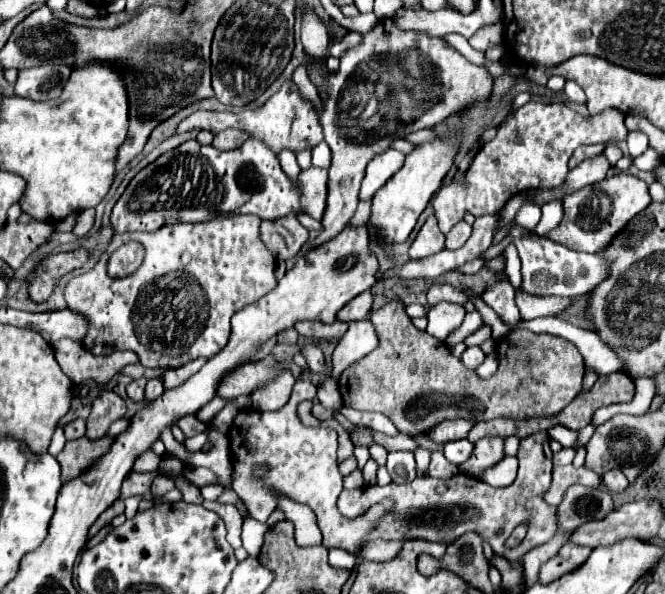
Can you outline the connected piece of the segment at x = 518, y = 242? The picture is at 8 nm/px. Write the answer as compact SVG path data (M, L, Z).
M516 225L508 237L496 245L491 245L482 255L483 260L491 260L499 255L505 245L514 243L518 249L518 255L522 259L522 289L528 293L536 293L536 295L560 295L560 297L578 297L578 295L586 295L590 293L596 285L600 285L610 269L608 269L608 261L602 255L588 255L588 253L578 253L578 251L570 251L564 245L552 243L544 237L534 237L528 231L524 231L520 225Z

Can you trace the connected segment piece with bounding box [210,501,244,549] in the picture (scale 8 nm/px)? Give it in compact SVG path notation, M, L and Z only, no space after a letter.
M210 503L210 509L214 509L226 523L226 529L228 529L228 543L238 549L242 545L240 541L240 531L242 531L242 515L238 513L238 509L234 505L220 505L220 503Z

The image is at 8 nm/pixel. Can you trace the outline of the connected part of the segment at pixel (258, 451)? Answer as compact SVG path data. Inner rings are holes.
M296 381L290 401L276 413L262 413L256 409L240 411L230 429L230 451L232 451L232 489L244 501L248 513L266 523L270 513L278 507L280 497L288 497L298 503L306 503L318 517L318 527L324 535L324 547L338 547L358 557L362 537L371 533L378 519L392 509L392 501L378 503L356 519L346 519L336 507L337 498L343 490L343 476L338 471L338 435L326 427L304 427L296 415L298 403L316 397L318 387L310 381ZM268 463L268 479L254 479L252 467ZM272 483L272 485L268 485Z

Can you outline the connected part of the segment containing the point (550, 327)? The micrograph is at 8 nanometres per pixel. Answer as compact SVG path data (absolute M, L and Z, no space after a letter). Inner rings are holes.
M540 317L532 321L520 321L516 327L530 329L534 333L552 333L552 335L560 335L572 341L578 347L578 351L584 355L586 365L596 369L599 376L621 372L625 369L624 363L620 363L620 357L616 357L616 353L608 345L604 345L604 341L594 331L580 329L564 319Z

